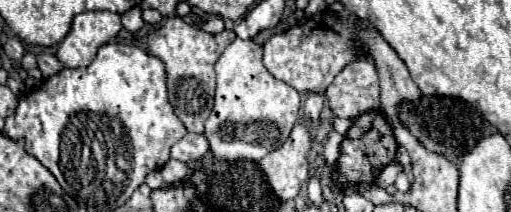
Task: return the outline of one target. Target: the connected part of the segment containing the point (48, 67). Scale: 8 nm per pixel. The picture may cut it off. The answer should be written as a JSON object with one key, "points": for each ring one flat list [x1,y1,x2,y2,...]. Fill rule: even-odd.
{"points":[[41,53,41,55,39,55,39,69,41,69,43,77,47,79,47,77,59,73,59,71,63,69,63,65,61,65,61,61,59,61,55,55,51,55,51,53]]}

